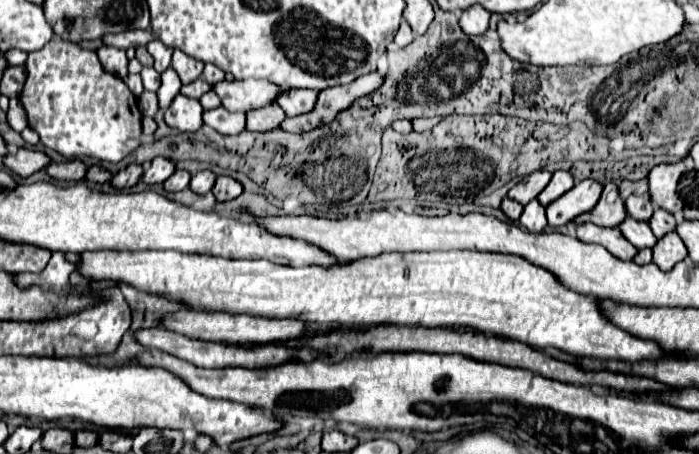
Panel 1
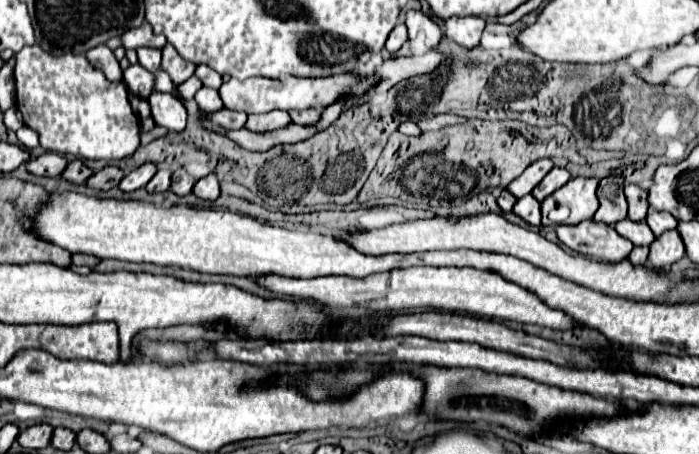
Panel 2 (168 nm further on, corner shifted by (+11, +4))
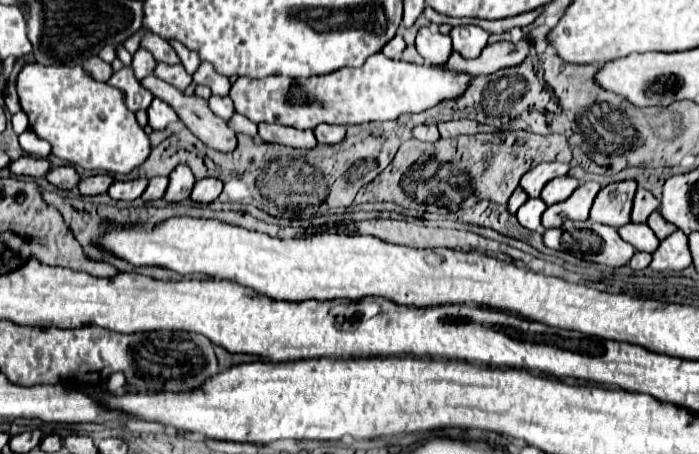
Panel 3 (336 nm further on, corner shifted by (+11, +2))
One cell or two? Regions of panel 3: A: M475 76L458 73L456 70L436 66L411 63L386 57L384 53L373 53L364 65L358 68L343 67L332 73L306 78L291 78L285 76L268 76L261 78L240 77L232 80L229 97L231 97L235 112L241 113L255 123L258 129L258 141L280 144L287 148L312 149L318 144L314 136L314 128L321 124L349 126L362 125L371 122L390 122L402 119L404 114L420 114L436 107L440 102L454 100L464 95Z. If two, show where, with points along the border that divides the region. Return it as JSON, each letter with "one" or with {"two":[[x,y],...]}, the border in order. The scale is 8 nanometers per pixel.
{"A":{"two":[[257,126],[261,122],[267,122],[312,130]]}}

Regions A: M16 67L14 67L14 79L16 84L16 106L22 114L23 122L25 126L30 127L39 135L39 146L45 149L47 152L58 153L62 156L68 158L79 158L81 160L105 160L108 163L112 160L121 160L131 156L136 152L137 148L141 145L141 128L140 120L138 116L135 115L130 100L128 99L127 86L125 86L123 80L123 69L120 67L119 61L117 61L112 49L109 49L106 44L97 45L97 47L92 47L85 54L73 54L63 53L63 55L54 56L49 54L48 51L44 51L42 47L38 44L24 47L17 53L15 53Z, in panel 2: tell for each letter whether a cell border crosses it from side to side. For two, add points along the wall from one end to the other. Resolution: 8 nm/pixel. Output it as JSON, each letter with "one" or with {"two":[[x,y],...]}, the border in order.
{"A":{"two":[[85,54],[87,60],[110,80],[121,81]]}}

